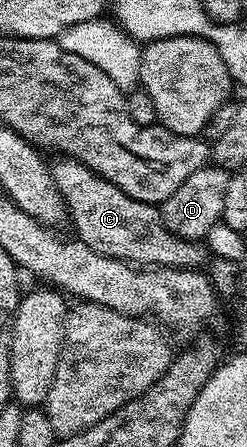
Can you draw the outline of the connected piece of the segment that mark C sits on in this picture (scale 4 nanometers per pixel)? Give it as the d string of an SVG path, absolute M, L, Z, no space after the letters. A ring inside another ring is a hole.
M63 156L58 159L59 163L52 165L51 175L57 184L57 192L63 197L63 203L67 206L70 225L75 225L78 241L83 242L93 252L101 256L116 258L122 262L130 262L139 268L154 268L157 266L172 266L174 270L193 270L202 267L205 250L198 241L182 238L169 230L163 222L163 215L158 205L133 200L117 188L109 180L105 180L100 174L94 174L88 166L77 160Z

